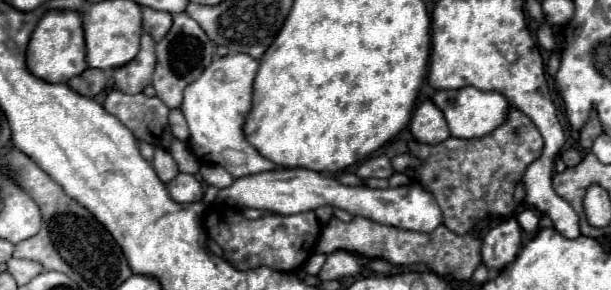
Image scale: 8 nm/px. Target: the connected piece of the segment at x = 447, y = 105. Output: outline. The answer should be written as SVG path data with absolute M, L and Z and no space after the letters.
M462 87L456 91L436 91L432 97L432 103L444 113L450 135L464 137L464 139L482 137L482 135L488 135L490 131L494 131L504 121L506 111L510 107L508 101L500 93L484 93L474 87Z

